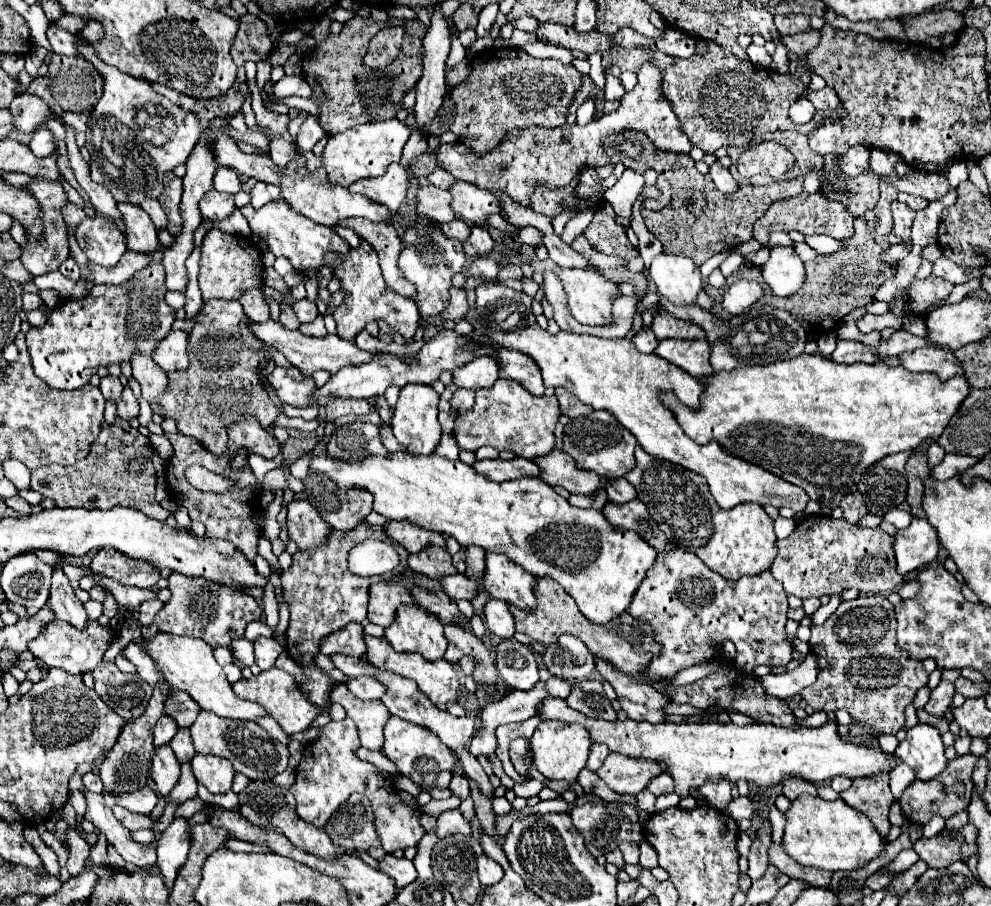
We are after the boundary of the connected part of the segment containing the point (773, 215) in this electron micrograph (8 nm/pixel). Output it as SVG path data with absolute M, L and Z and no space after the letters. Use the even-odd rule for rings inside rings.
M799 194L799 196L775 202L767 210L767 216L763 216L759 222L755 222L753 238L761 246L769 246L769 236L775 230L781 230L781 232L799 230L804 235L825 234L836 240L842 240L853 236L853 216L847 214L845 210L841 210L839 202L829 202L821 194Z

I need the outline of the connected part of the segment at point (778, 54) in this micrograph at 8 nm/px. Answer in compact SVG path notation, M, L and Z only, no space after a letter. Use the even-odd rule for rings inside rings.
M780 41L775 42L775 44L776 50L774 54L771 56L772 62L769 68L779 72L780 74L785 74L788 72L789 68L788 51Z

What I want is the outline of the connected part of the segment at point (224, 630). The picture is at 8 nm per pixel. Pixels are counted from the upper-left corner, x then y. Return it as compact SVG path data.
M175 572L169 576L169 590L173 592L171 600L163 606L151 626L141 628L143 638L151 638L155 632L169 632L177 636L203 638L211 646L229 646L231 640L243 638L245 626L249 622L259 620L261 616L261 608L255 598L241 594L225 584L189 578Z

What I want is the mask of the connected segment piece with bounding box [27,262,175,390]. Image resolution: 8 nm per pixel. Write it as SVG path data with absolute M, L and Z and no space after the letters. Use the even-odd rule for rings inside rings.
M149 264L141 272L135 272L131 280L119 286L93 286L87 296L77 300L65 300L61 306L51 310L49 320L41 328L31 328L27 332L27 346L31 354L31 362L35 374L57 390L75 390L89 384L91 376L97 374L99 366L111 366L121 362L131 362L133 352L145 352L145 356L153 356L153 348L157 348L159 340L163 340L173 322L175 310L165 302L165 270L163 264Z

